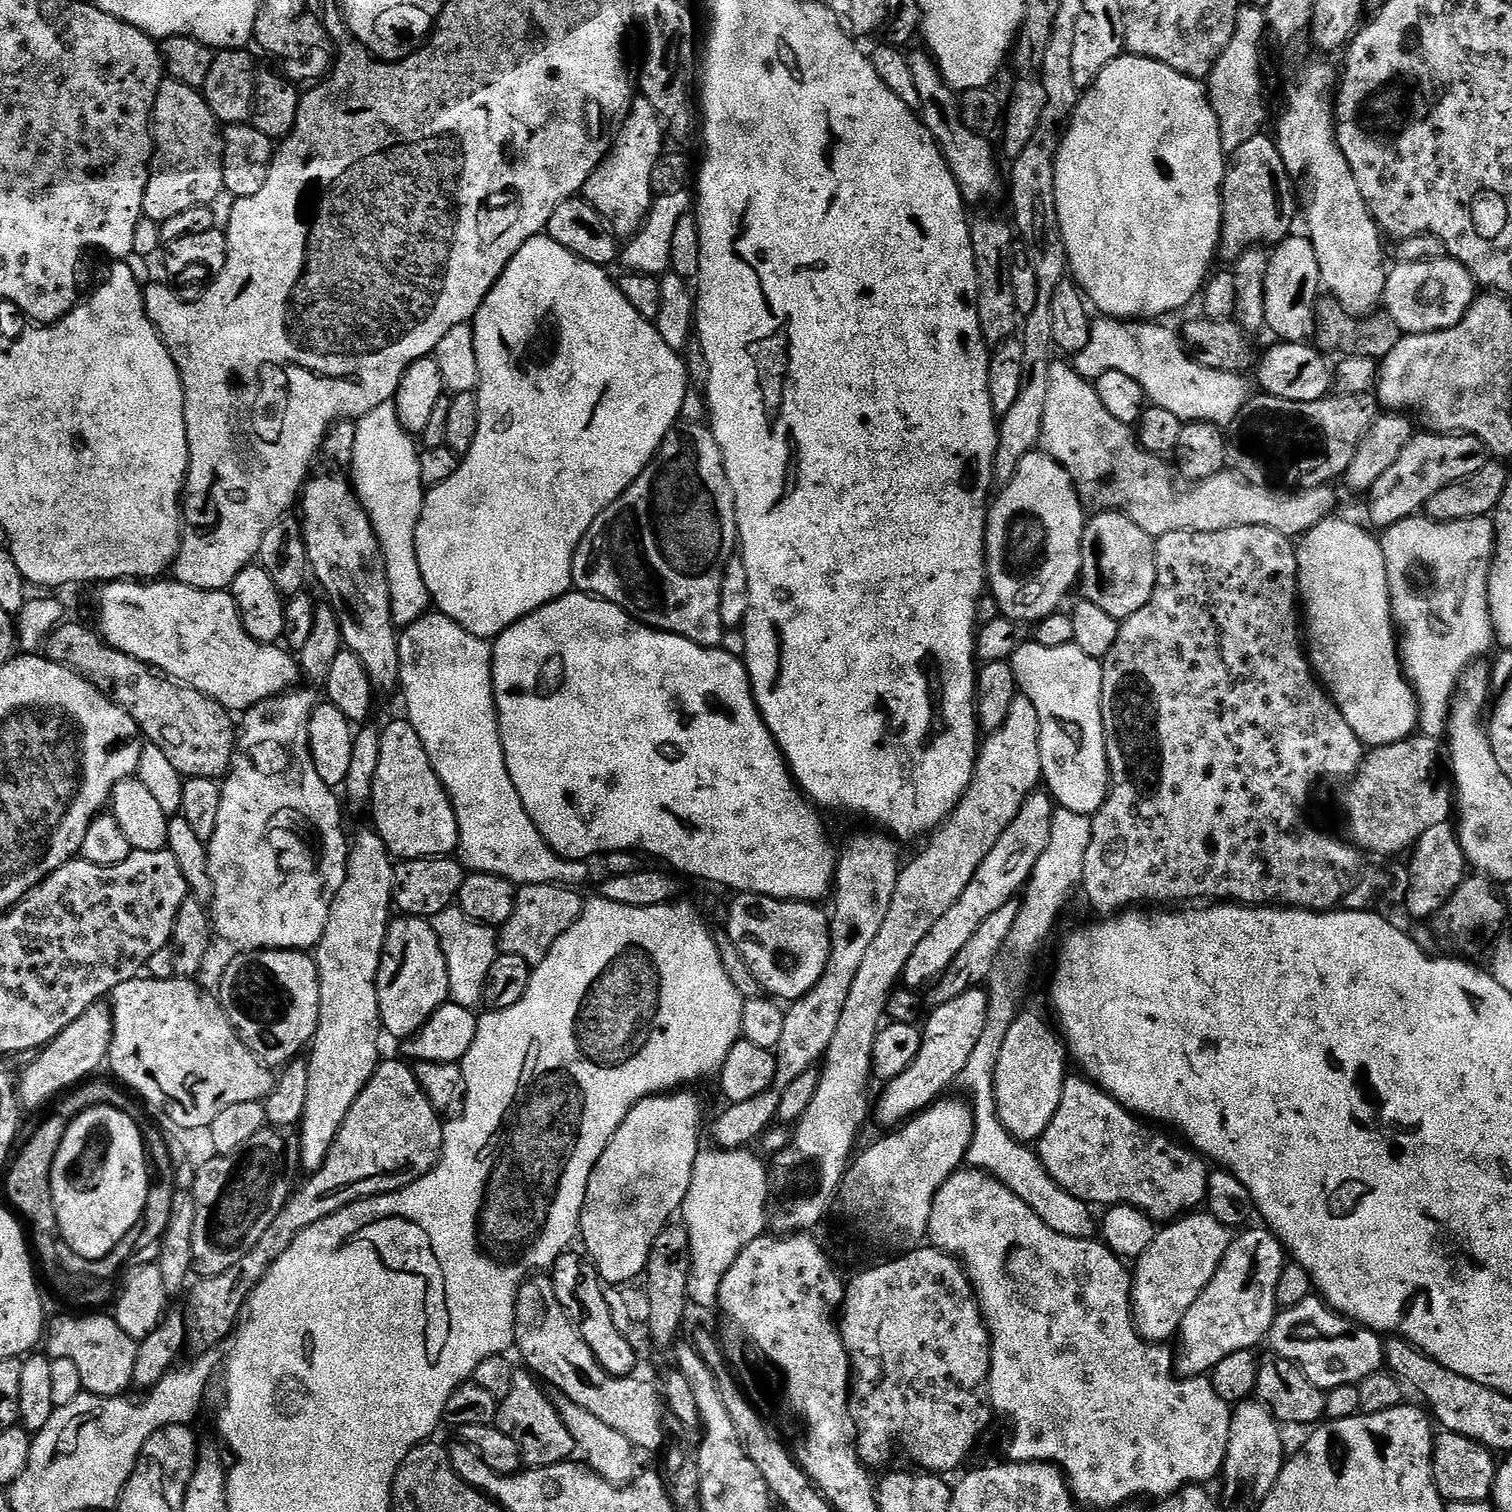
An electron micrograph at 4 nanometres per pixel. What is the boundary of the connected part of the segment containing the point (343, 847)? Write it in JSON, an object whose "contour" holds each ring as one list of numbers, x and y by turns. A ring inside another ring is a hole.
{"contour":[[305,686,297,687,295,690,283,692,281,696,271,696,249,708,243,713,244,725,238,728,238,751,230,765,230,771,222,784,222,806,218,809,218,827,214,829,214,838,206,845,208,852,208,876,212,879,212,904,210,900,210,917,214,925,217,937,229,940,239,950,279,950,282,952,294,952,297,950,312,950,320,943,322,934,326,930,326,922,330,918,330,910,338,890,342,890,342,882,346,878,346,866,348,865,348,849,350,847,349,837,344,832,344,812,340,806,337,793,318,778,318,770,314,770,314,758,310,754,308,745,308,727,310,726,310,714,318,703,318,697],[292,812,297,812,310,827,318,834,320,844,320,866,316,865,316,856,308,845,306,837,300,833]]}

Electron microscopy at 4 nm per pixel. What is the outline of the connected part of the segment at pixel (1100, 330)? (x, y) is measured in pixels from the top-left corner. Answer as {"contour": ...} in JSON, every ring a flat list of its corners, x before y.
{"contour":[[1100,318,1093,323,1090,342,1086,342,1086,350,1075,353,1074,367,1079,376,1085,380,1095,381,1110,370,1122,370,1142,386,1145,397,1155,407,1170,410,1181,422,1208,420,1211,424,1228,426,1239,416,1240,411,1250,399,1248,384,1243,375,1222,370,1210,370,1195,360,1185,348,1183,339,1176,336,1164,325,1164,322,1137,322,1135,320,1118,320,1115,318]]}

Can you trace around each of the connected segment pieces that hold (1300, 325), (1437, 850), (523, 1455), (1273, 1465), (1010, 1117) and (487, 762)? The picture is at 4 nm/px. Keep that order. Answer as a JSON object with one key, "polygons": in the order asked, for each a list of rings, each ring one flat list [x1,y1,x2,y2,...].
{"polygons":[[[1304,234,1287,236,1283,242,1271,249,1268,258,1266,290,1264,291,1266,294,1266,318,1264,322,1267,331,1272,331,1276,335,1275,339,1280,342,1302,344,1311,341,1316,334,1316,305,1321,292,1318,258,1314,254,1314,246,1311,240]],[[1448,822,1433,826,1422,834,1411,849,1411,854,1412,865,1408,868,1408,893,1404,896,1404,904,1416,922,1424,922,1427,916,1432,916,1435,912,1436,915,1443,913,1449,898,1466,879,1470,865,1460,845,1459,831]],[[527,1370,512,1373,512,1389,498,1404,498,1426,502,1434,514,1438,514,1446,520,1451,519,1459,528,1463,529,1469,545,1468,567,1461,574,1445,556,1411,555,1403,543,1392,541,1381]],[[1249,1398,1232,1408,1228,1456,1222,1469,1223,1479,1228,1479,1224,1484,1226,1499,1259,1502,1272,1493,1286,1459,1284,1436,1280,1431,1282,1428,1276,1417,1259,1399]],[[1021,1011,1006,1034,1006,1042,1002,1042,994,1078,996,1113,1013,1140,1039,1141,1046,1126,1050,1126,1058,1102,1062,1102,1066,1079,1064,1056,1066,1060,1066,1045,1057,1029,1048,1025,1047,1018,1040,1012]],[[439,614,425,615,409,628,412,629,408,636,399,637,398,688,401,693,404,691,404,708,408,711,406,719,414,726,418,738,422,738,422,746,454,806,460,831,459,859,469,873,494,874,514,885,523,886,530,880,528,864,561,863,562,857,544,841,544,835,536,829,530,814,526,814,522,798,518,798,518,790,514,790,514,782,510,782,510,770,506,770,492,685,492,644,470,634,449,616]]]}

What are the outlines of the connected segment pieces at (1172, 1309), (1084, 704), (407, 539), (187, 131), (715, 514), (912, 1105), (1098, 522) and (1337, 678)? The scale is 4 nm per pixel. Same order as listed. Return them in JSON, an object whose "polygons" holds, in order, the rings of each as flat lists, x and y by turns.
{"polygons":[[[1196,1210,1185,1214,1171,1222,1165,1223,1164,1228,1148,1244,1148,1249,1140,1256,1136,1268,1132,1272,1132,1319,1140,1336,1149,1344,1162,1344,1179,1333,1182,1318,1186,1318,1186,1310,1198,1302,1198,1294,1206,1290,1210,1278,1218,1270,1226,1250,1231,1246,1234,1236,1229,1229,1220,1225,1207,1211]],[[1027,642,1011,656,1019,695,1034,702,1040,727,1040,774,1059,807,1095,816,1108,797,1110,777,1102,722,1101,661,1082,654,1078,645,1042,646]],[[389,402,370,410,359,417,355,425,357,438,354,439,350,483,380,543,380,560,386,570,393,617,405,616,408,622,412,622,430,608,430,597,426,582,422,582,422,570,418,570,416,553,418,518,422,514,426,491,422,470,418,470,421,449,418,444,416,448,412,441,415,440,413,433,402,426,395,403]],[[165,78,158,86,156,101,152,107,152,173,146,186,144,215,150,221,176,222,179,216,200,208,203,204,212,204,224,192,224,171,222,170,222,132,218,127,216,115,204,100,203,91,186,86,182,82]],[[684,424,672,429,668,437,662,442,662,446,656,452,656,456,648,463,646,470,625,490,609,508,602,510,590,526,588,533,582,538,578,550,572,559,572,583,575,591,584,592,587,596,597,596,600,600,610,602,628,612,635,620,655,628,657,632,672,632,676,636,686,638,703,648,719,648,725,642,726,629,720,613,720,599,722,598,722,578,726,566,734,559,734,553,738,548,738,533,736,531,736,503,730,482,726,478,726,466,724,455,718,446,718,442,712,437,711,427,700,424]],[[983,987,972,988,966,994,954,998,945,1004,937,1004,931,1009,932,1017,928,1025,923,1025,922,1039,918,1058,910,1062,906,1074,898,1074,898,1078,887,1081,883,1085,884,1093,880,1101,874,1104,874,1120,885,1124,892,1130,912,1119,918,1112,936,1103,945,1095,951,1084,959,1081,966,1062,970,1062,970,1054,974,1054,974,1046,978,1046,978,1038,982,1038,982,1030,988,1021,988,993]],[[1101,512,1093,515,1085,523,1082,538,1082,562,1080,563,1079,583,1084,584,1083,599,1094,602,1094,606,1102,606,1106,614,1116,620,1125,620,1134,610,1142,610,1146,602,1150,602,1150,594,1154,594,1156,581,1156,546,1153,537,1146,534,1130,517,1122,512]],[[1326,518,1304,533,1296,550,1300,567,1302,620,1306,625,1306,651,1313,672,1332,701,1350,722,1350,730,1369,749,1398,743,1413,735,1420,722,1416,693,1405,673,1398,647,1398,629,1392,619,1392,599,1388,585,1386,558,1379,539,1348,520]]]}

